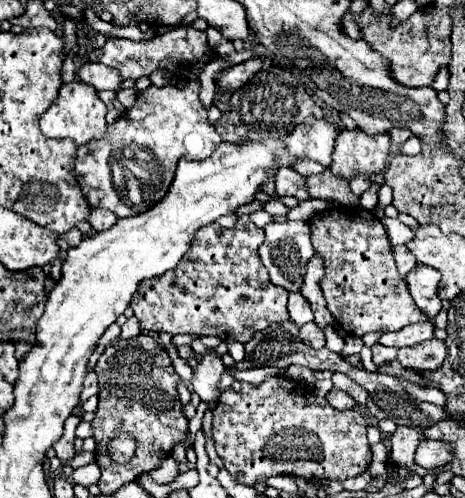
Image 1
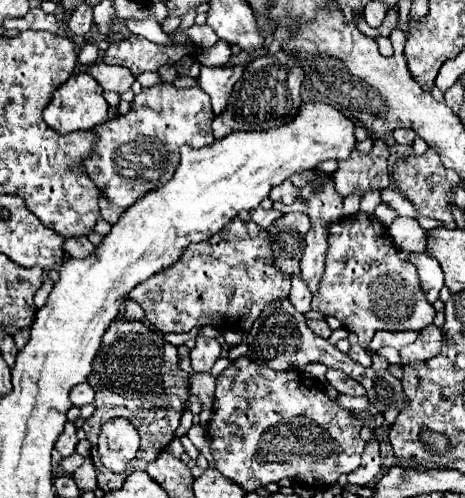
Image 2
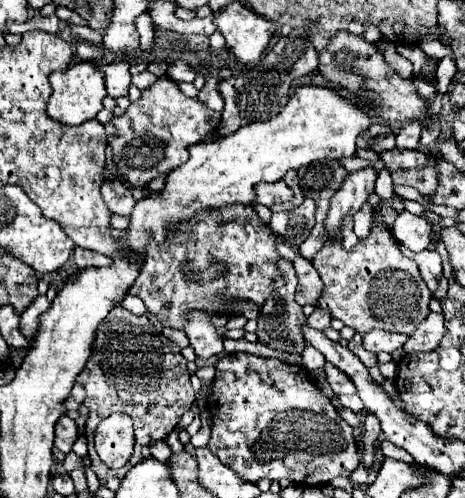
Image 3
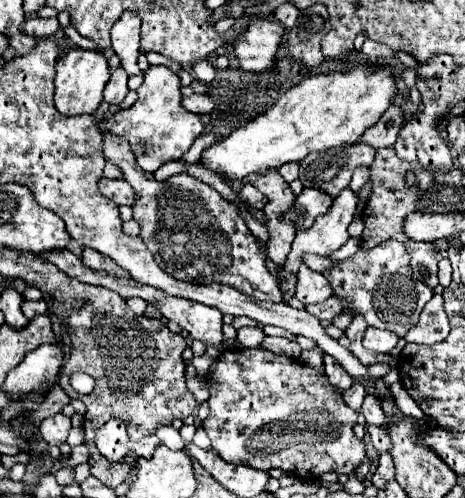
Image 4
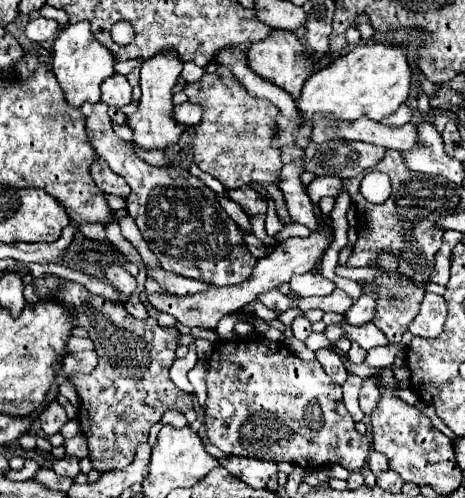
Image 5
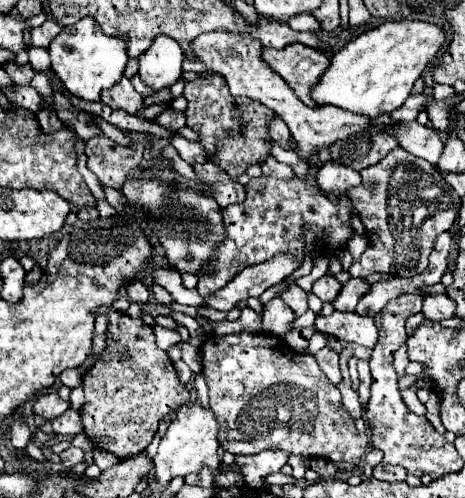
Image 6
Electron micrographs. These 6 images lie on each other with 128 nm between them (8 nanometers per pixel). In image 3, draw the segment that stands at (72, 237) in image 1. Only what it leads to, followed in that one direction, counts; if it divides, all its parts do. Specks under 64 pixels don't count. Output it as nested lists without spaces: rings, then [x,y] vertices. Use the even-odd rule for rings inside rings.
[[[80,246],[74,248],[74,262],[78,268],[88,268],[88,266],[108,266],[112,264],[108,256],[94,252],[94,250],[82,250]]]

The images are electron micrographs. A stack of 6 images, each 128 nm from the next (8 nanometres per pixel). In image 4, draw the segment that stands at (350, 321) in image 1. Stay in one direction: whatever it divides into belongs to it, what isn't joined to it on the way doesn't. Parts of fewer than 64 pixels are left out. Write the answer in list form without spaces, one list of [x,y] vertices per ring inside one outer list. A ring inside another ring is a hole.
[[[386,240],[370,250],[360,248],[354,256],[342,262],[332,262],[322,274],[328,278],[334,296],[342,300],[344,310],[350,310],[352,316],[362,314],[368,326],[390,330],[398,336],[406,336],[406,332],[418,322],[424,304],[434,296],[432,288],[414,276],[410,256],[404,244],[396,240]]]

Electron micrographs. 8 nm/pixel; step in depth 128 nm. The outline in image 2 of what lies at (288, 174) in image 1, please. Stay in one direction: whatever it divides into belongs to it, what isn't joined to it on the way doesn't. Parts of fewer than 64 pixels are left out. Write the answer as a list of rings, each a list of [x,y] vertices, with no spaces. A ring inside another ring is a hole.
[[[284,180],[282,184],[278,184],[276,188],[272,188],[272,192],[270,192],[270,200],[274,202],[274,200],[280,200],[280,202],[284,202],[284,204],[292,204],[296,198],[300,196],[300,188],[296,188],[290,180]]]

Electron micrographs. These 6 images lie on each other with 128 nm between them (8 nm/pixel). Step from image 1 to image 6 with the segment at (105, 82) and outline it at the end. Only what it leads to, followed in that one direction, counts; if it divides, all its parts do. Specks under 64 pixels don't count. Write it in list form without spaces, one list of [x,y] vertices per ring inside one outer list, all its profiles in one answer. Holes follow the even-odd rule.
[[[126,76],[120,78],[118,84],[114,84],[112,88],[102,92],[102,102],[110,108],[120,108],[126,110],[130,114],[136,114],[142,106],[142,96],[134,90],[134,86],[130,84],[130,80]]]

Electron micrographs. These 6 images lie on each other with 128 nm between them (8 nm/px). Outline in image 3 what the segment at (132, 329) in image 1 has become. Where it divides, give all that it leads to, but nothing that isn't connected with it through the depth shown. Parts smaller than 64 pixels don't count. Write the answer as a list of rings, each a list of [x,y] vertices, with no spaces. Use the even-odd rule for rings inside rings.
[[[128,294],[128,296],[122,300],[122,306],[124,306],[128,312],[136,314],[136,316],[142,316],[142,314],[146,314],[144,302],[142,302],[140,298],[136,298],[136,296],[130,296],[130,294]]]

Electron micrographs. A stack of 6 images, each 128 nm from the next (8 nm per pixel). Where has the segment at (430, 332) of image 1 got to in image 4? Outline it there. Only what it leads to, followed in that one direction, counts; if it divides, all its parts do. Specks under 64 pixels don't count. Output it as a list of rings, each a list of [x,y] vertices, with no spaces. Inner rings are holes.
[[[366,328],[366,334],[364,334],[364,340],[362,344],[368,348],[368,350],[374,350],[374,352],[382,352],[382,354],[388,354],[396,344],[398,344],[398,336],[388,332],[388,330],[376,330],[376,328]]]

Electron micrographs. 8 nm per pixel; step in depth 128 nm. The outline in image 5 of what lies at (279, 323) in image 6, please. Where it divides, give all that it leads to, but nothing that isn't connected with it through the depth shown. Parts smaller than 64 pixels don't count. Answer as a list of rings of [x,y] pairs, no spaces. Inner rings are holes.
[[[276,288],[260,294],[258,300],[260,300],[262,304],[266,304],[268,308],[272,308],[274,312],[278,312],[278,314],[282,314],[282,312],[286,312],[286,310],[290,308],[290,298],[286,298],[284,294],[280,294]]]

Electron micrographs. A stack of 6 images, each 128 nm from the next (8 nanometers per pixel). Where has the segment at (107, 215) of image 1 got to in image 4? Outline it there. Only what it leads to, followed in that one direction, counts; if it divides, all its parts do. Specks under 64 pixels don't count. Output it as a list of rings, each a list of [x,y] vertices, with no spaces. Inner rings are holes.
[[[102,178],[98,182],[98,186],[100,186],[100,192],[106,198],[110,198],[116,206],[132,206],[134,204],[134,190],[124,180],[108,180],[108,178]]]

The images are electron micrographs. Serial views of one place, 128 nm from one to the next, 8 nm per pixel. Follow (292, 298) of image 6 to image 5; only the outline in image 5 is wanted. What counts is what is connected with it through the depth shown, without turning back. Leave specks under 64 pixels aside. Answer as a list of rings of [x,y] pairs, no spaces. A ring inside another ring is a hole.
[[[298,316],[296,320],[294,320],[294,326],[292,326],[292,332],[294,332],[294,336],[298,338],[298,340],[306,340],[310,334],[312,334],[312,328],[310,328],[310,322],[308,322],[308,318],[306,316]]]

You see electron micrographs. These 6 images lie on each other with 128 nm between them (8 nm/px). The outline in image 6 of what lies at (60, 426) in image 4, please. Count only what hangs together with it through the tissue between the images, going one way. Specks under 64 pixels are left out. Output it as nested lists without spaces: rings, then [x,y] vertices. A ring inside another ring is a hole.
[[[56,392],[44,394],[44,396],[40,396],[40,398],[34,402],[34,412],[36,412],[38,416],[42,416],[44,420],[58,418],[58,416],[62,416],[68,408],[70,408],[70,404],[64,402]]]

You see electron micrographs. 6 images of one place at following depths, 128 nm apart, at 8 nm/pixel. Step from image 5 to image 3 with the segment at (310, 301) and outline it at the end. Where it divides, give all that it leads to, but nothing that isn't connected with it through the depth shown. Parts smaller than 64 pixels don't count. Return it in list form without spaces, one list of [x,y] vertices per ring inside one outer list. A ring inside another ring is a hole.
[[[316,308],[310,316],[308,316],[308,326],[310,328],[314,328],[314,330],[320,330],[320,332],[324,332],[326,328],[330,328],[330,316],[328,316],[328,312],[322,312],[320,308]]]

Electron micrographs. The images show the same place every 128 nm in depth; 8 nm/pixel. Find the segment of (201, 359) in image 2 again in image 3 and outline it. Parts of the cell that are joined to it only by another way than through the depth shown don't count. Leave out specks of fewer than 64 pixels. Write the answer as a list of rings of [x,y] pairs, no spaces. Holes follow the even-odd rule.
[[[192,312],[192,316],[188,318],[188,328],[184,328],[184,332],[188,334],[190,346],[196,350],[196,356],[204,360],[224,352],[222,336],[210,324],[210,318],[212,316],[208,316],[206,312]]]

